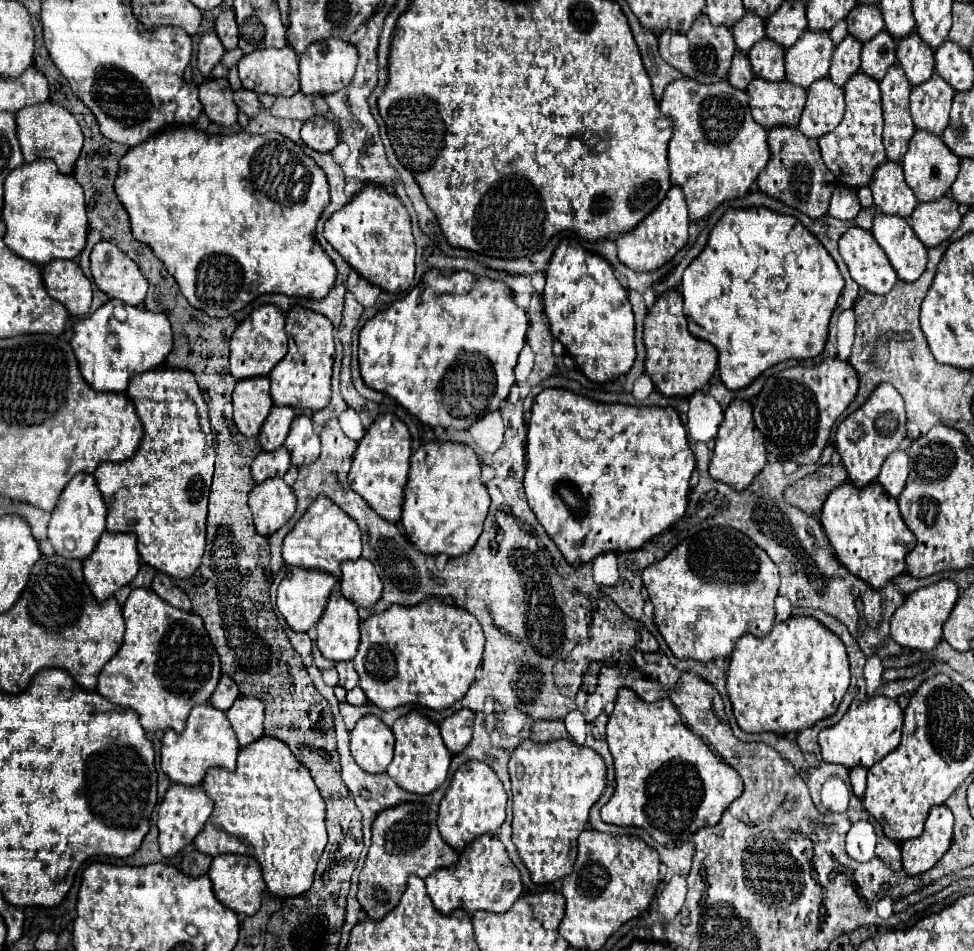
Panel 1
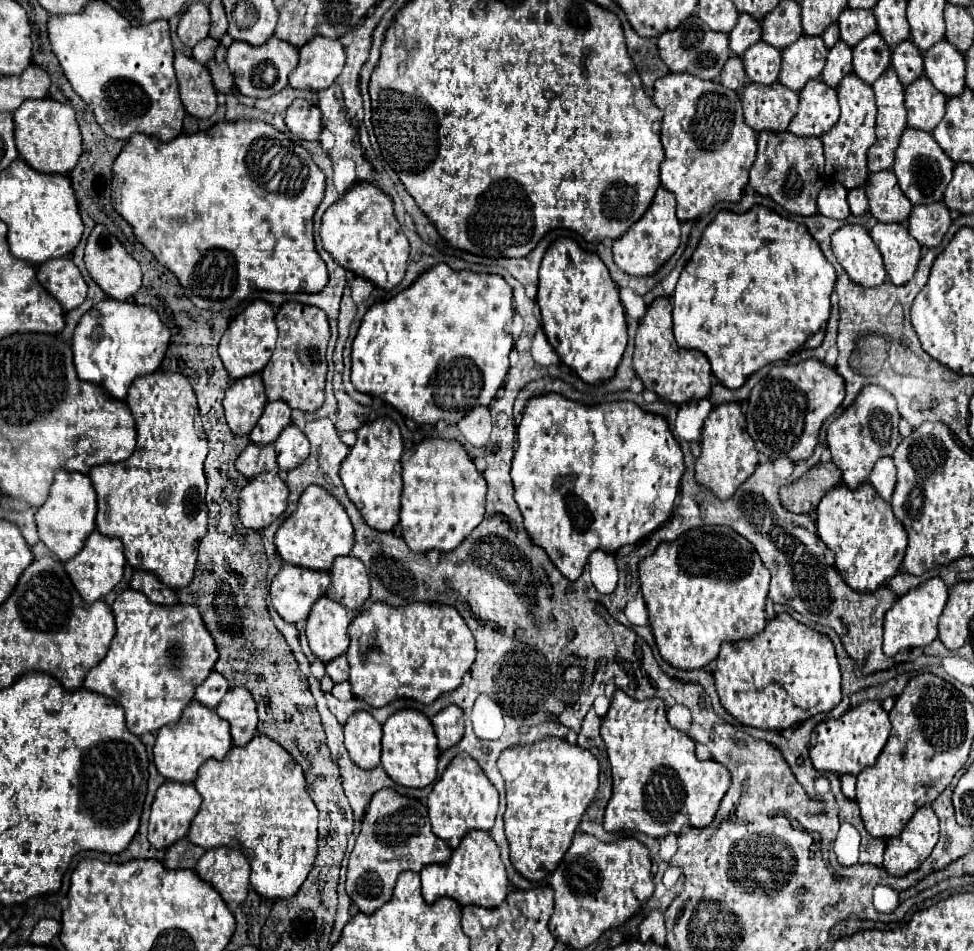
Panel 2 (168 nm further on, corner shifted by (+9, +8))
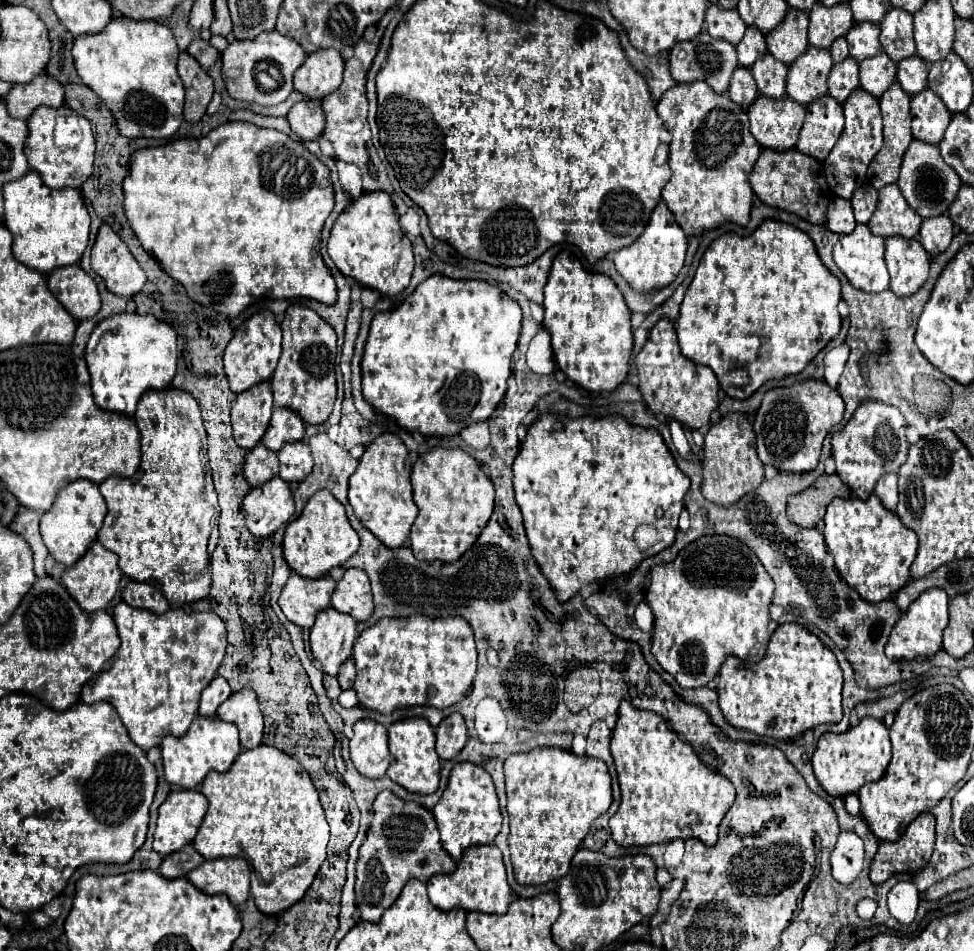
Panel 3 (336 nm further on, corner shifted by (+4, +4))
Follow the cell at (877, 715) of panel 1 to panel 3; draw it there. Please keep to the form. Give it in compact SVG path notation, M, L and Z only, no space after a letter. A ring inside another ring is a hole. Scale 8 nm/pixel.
M865 716L857 726L851 726L843 734L823 734L817 742L811 764L819 784L831 796L845 796L849 792L857 792L867 782L879 780L887 770L889 760L891 760L889 728L881 720Z

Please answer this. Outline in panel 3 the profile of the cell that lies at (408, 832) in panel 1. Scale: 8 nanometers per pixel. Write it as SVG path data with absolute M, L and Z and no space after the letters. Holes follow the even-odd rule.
M383 790L375 802L373 802L373 820L367 830L367 838L359 848L359 860L357 860L357 882L355 882L355 896L357 906L361 910L361 918L367 922L377 922L381 914L397 900L407 880L415 878L421 882L427 882L435 874L451 874L455 872L457 862L443 850L439 840L439 830L435 826L433 814L423 808L417 802L405 802L397 798L393 792Z

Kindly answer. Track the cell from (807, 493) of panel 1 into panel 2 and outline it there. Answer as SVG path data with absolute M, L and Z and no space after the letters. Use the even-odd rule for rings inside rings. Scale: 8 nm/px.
M832 462L816 464L796 482L780 488L782 506L794 514L810 514L812 510L816 510L820 498L828 490L840 486L840 482L840 470Z

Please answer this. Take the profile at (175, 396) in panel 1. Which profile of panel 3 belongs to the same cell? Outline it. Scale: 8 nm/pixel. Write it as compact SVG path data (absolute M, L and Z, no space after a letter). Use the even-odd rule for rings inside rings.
M177 388L147 390L137 404L135 422L141 432L141 464L131 478L109 476L109 480L99 484L107 502L107 516L97 540L119 556L123 574L139 582L155 584L163 590L169 604L181 606L197 602L207 596L211 586L211 570L205 568L209 562L207 540L219 518L217 494L207 460L207 432L199 402L193 394Z

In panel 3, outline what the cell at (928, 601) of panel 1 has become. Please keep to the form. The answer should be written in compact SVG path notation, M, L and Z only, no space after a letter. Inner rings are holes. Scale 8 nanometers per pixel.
M929 588L915 602L911 602L911 606L907 608L907 612L901 614L901 618L897 620L889 636L889 642L885 646L887 658L889 660L913 660L917 656L933 656L937 650L941 650L941 634L949 622L947 604L949 604L949 596L941 588Z

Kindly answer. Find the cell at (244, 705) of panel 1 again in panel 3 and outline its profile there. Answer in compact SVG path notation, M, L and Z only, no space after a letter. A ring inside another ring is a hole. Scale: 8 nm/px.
M243 688L231 694L221 706L217 716L239 728L239 738L243 748L255 748L261 744L263 736L263 716L259 712L257 696L251 688Z

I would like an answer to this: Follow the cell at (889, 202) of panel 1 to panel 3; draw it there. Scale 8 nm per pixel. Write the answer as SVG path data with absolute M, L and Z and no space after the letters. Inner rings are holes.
M897 184L883 186L879 190L879 204L869 220L869 230L877 236L905 236L913 238L921 228L923 218L903 200Z

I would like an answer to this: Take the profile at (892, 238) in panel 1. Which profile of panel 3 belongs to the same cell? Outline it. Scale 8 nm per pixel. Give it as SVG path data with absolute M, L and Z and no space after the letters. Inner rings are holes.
M889 236L885 244L885 262L891 274L891 292L897 296L911 296L929 276L929 254L915 238Z

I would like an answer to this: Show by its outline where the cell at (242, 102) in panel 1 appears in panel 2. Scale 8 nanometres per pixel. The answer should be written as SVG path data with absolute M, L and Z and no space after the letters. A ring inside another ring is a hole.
M214 58L208 62L208 70L210 70L210 76L212 76L212 82L214 82L214 86L216 86L216 90L220 90L220 92L228 92L234 84L232 84L232 76L230 76L230 72L228 72L228 68L226 68L226 64L224 62L216 62Z

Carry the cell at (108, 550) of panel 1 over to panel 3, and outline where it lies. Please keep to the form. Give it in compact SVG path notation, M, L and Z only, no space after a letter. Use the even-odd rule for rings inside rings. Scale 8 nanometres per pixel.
M93 542L91 548L87 550L87 554L73 566L69 566L63 576L61 576L61 582L63 586L69 590L69 594L79 602L79 606L85 610L85 612L95 612L95 610L101 610L105 608L113 596L117 594L119 590L119 582L121 582L121 570L117 566L117 556L103 548L103 544L99 542Z

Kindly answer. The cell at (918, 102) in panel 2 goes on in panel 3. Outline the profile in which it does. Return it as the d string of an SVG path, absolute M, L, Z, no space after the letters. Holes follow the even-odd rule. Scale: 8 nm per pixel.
M925 88L911 100L911 116L913 116L913 138L919 138L923 142L937 144L943 140L943 132L951 122L951 112L931 92Z

